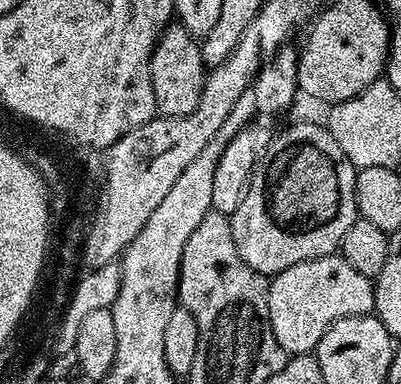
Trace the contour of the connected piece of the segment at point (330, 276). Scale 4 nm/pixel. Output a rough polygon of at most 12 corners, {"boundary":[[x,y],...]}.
{"boundary":[[343,256],[271,277],[270,326],[289,357],[376,307],[373,277]]}

